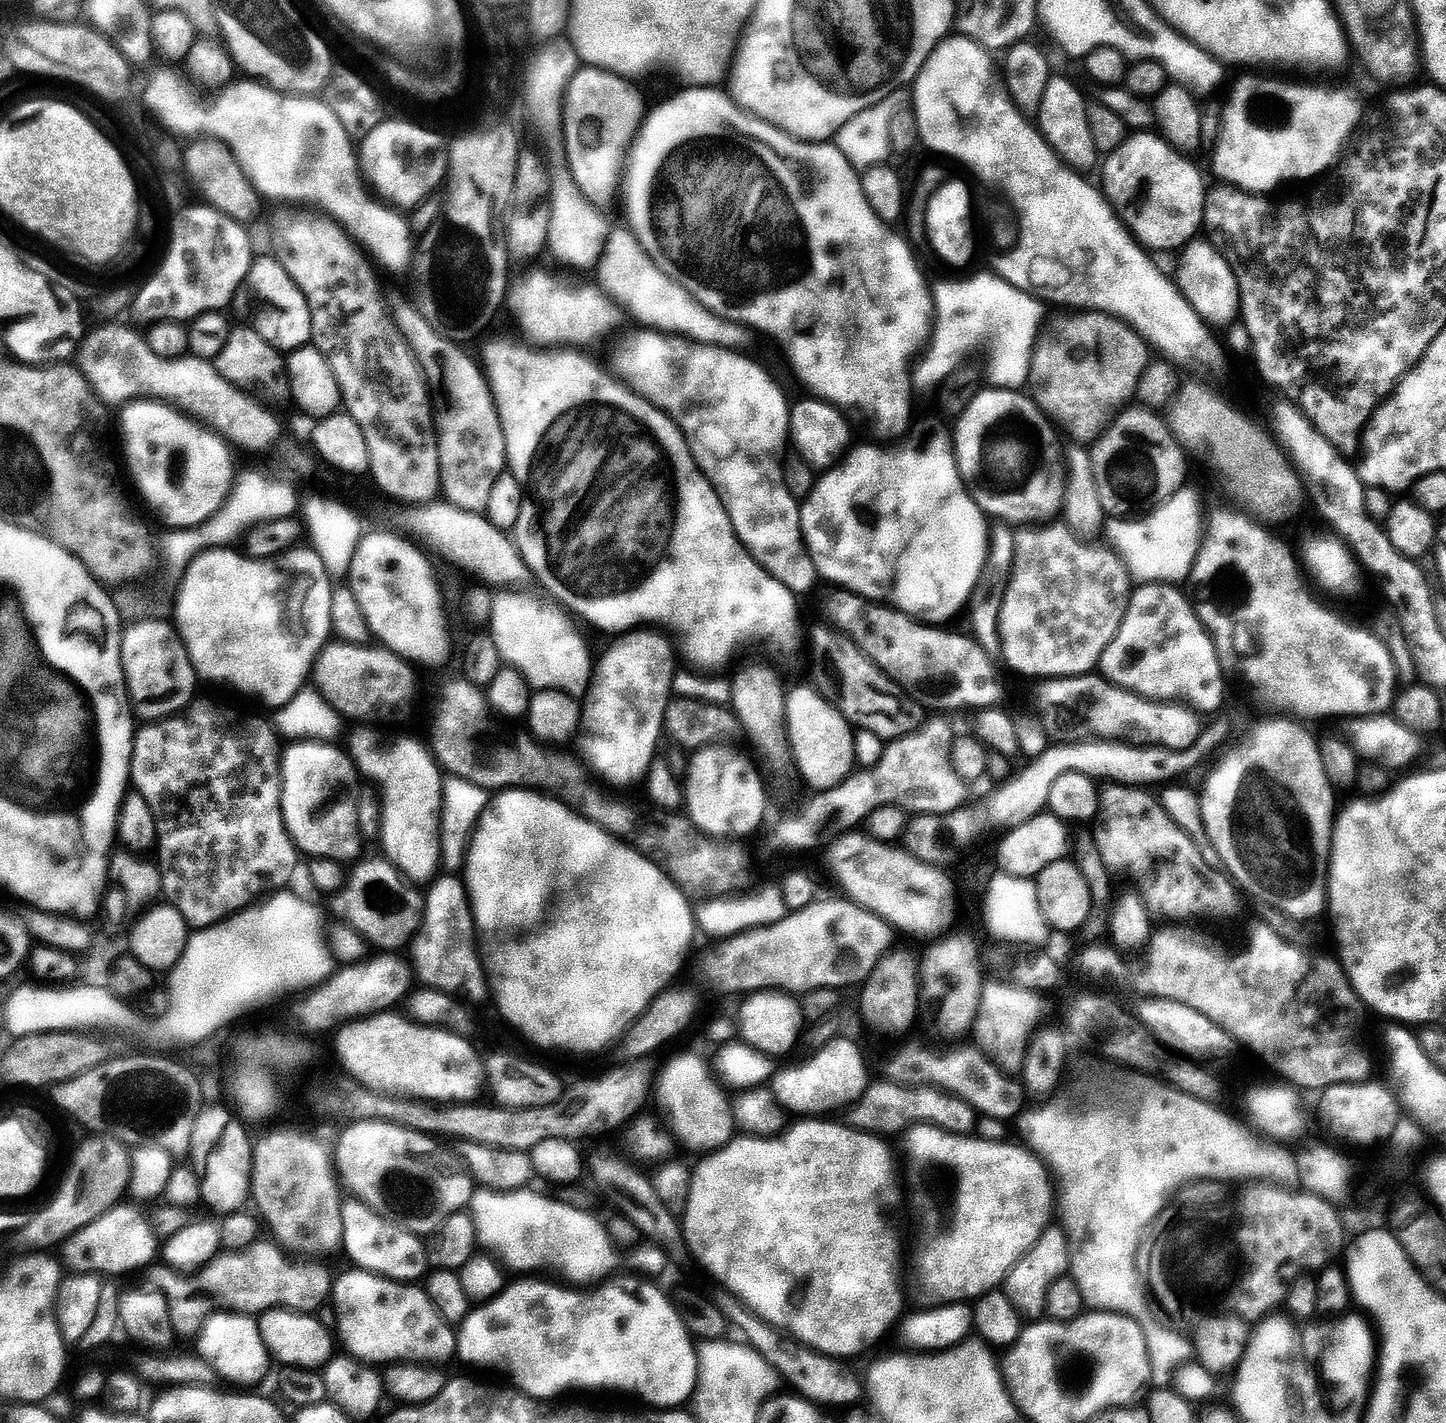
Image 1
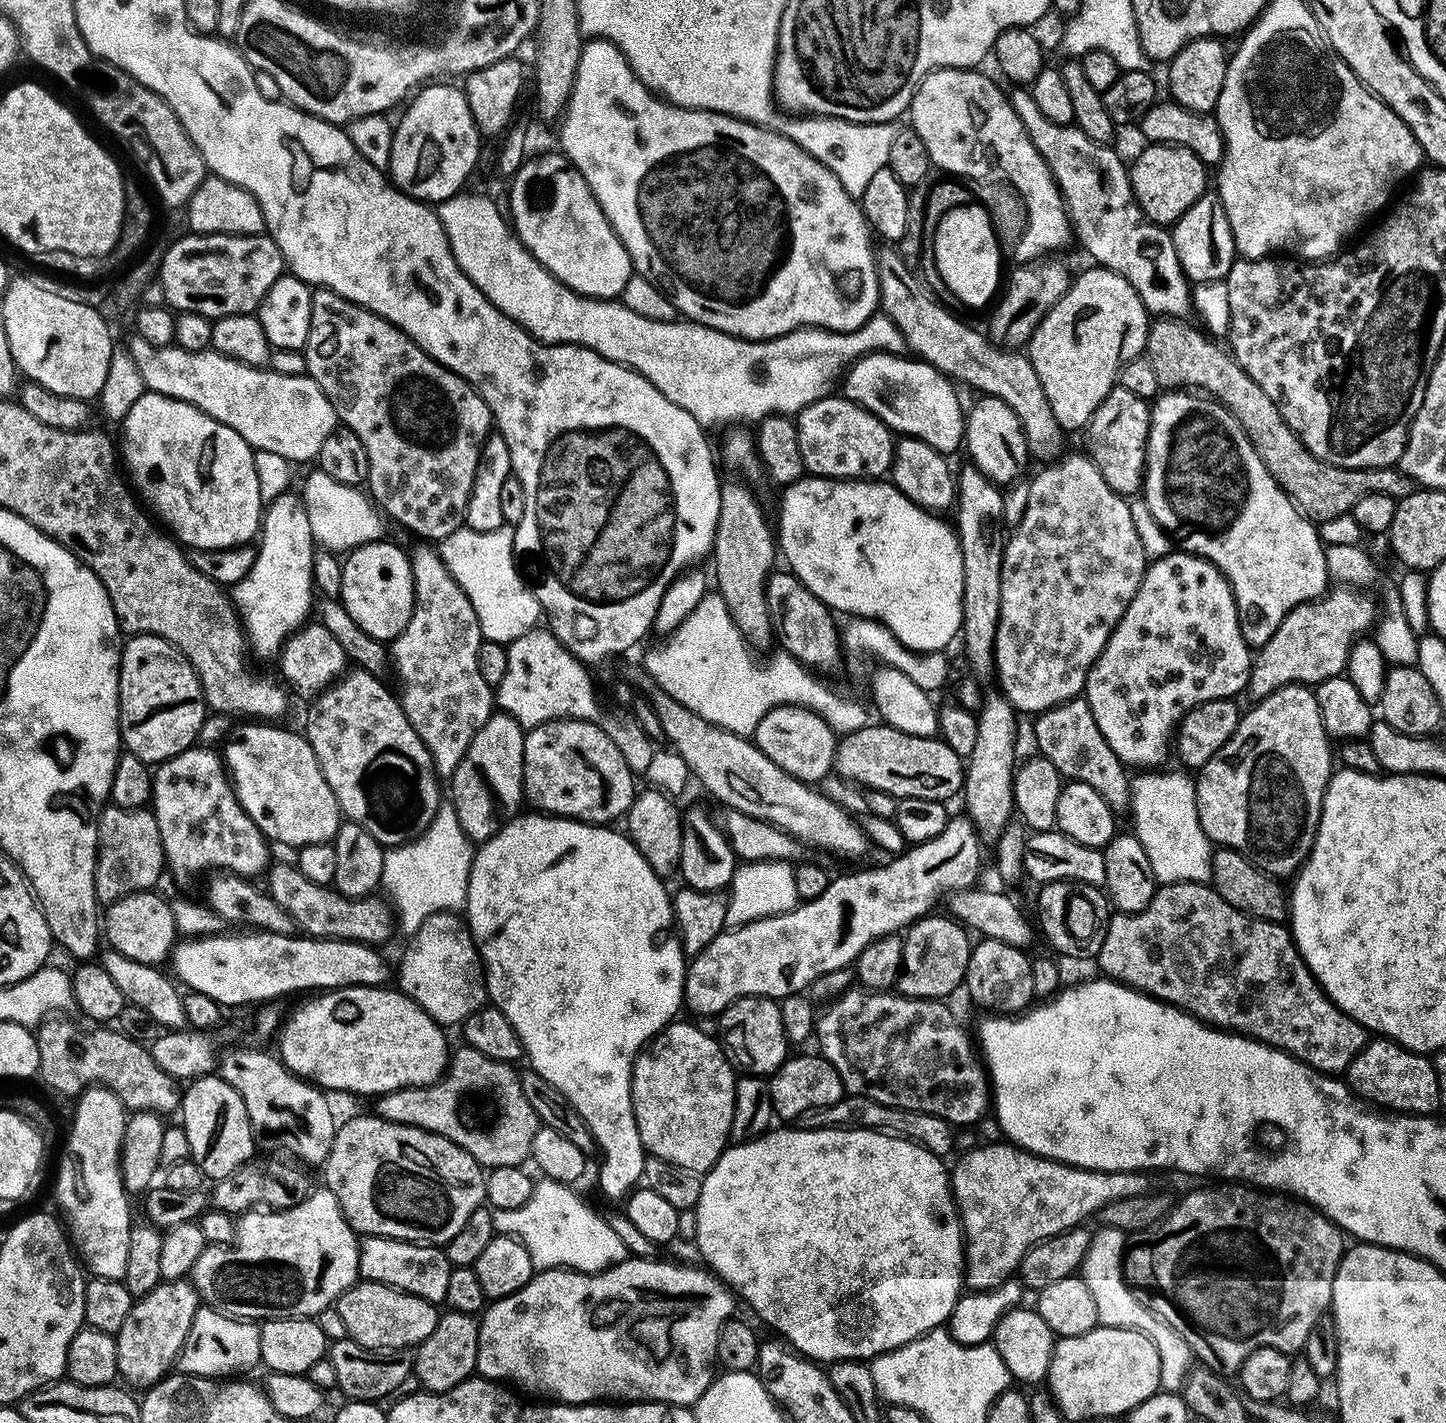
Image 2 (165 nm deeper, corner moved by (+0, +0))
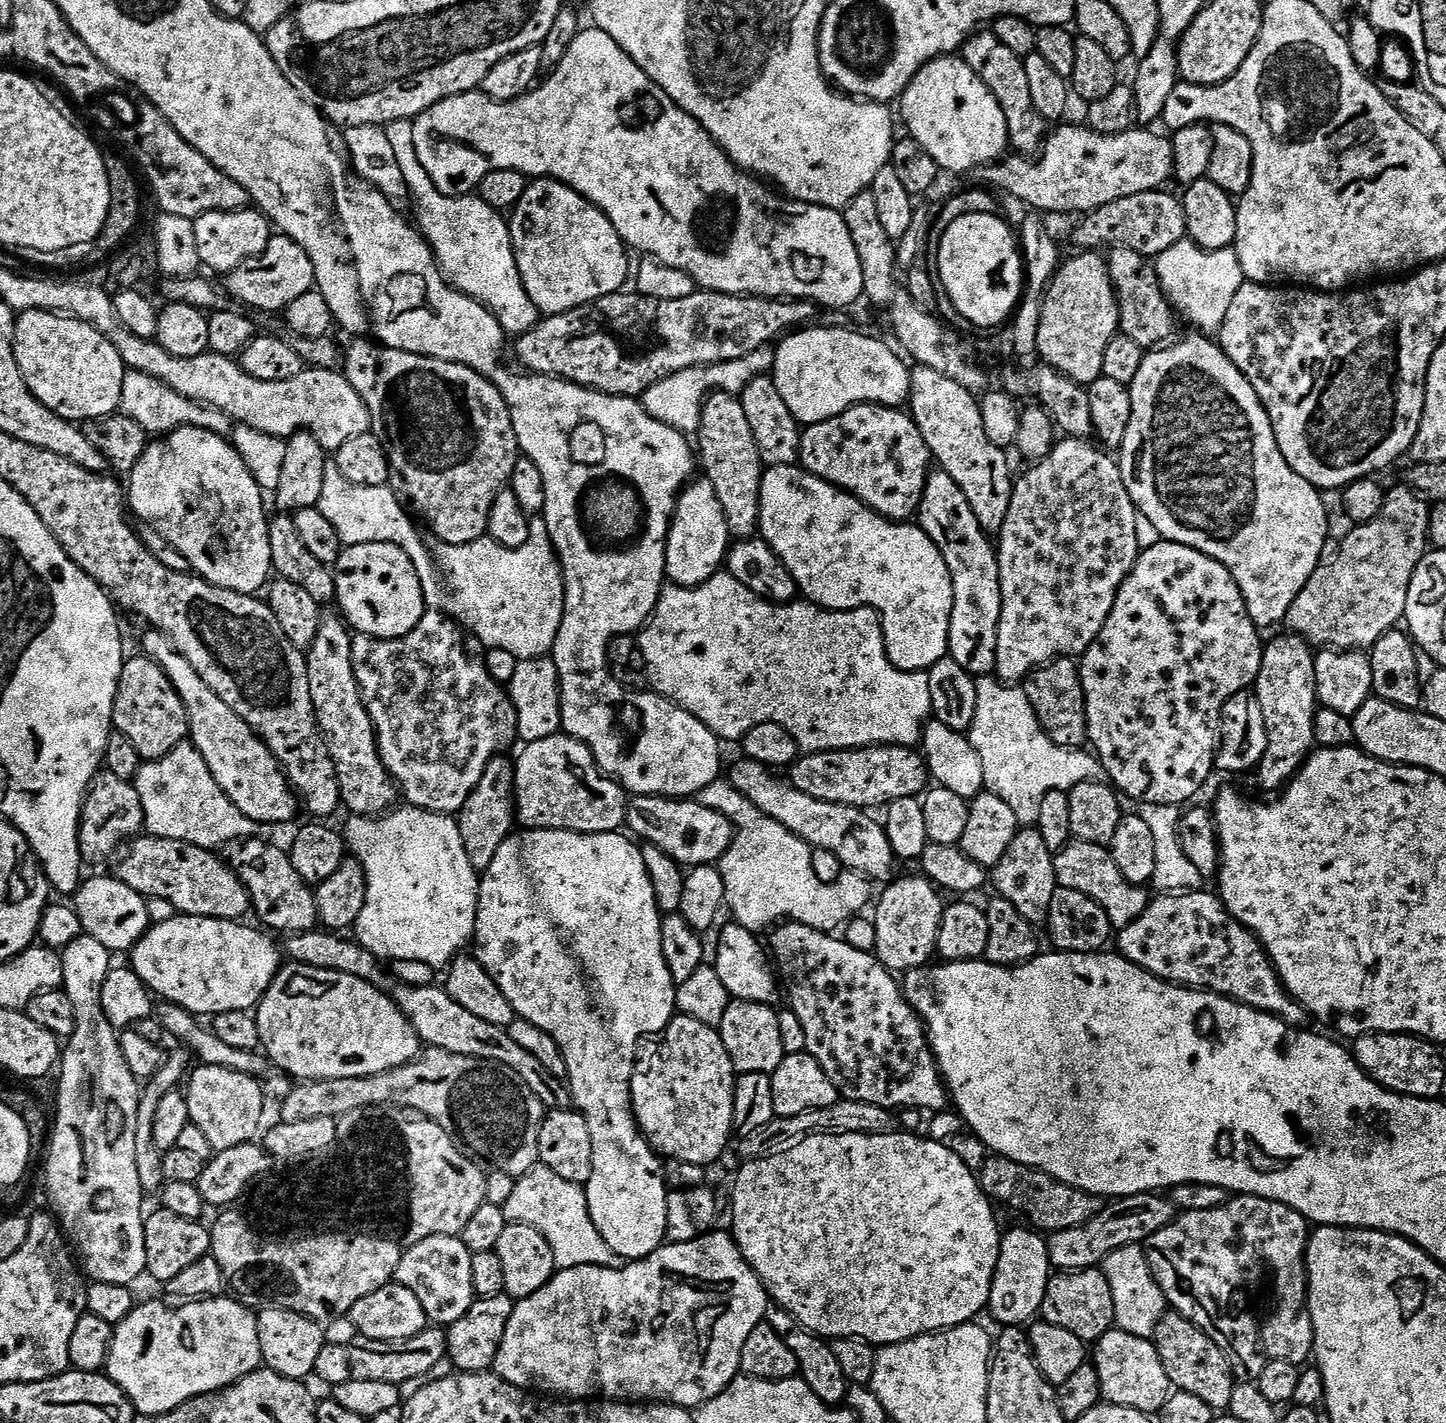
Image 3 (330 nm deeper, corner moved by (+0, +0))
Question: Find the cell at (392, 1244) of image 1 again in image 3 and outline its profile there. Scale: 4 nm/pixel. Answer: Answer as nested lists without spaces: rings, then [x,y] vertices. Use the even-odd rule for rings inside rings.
[[[459,1236],[422,1238],[422,1242],[408,1244],[400,1253],[395,1283],[414,1293],[418,1302],[422,1302],[422,1310],[426,1310],[429,1321],[436,1326],[458,1322],[478,1299],[474,1290],[472,1252]]]

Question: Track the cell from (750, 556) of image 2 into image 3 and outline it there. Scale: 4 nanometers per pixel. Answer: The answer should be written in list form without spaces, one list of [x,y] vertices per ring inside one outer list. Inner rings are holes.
[[[714,392],[705,399],[698,439],[698,460],[702,465],[702,472],[704,468],[703,475],[710,482],[710,486],[714,486],[714,494],[718,494],[718,502],[722,502],[722,514],[726,514],[729,533],[736,538],[755,537],[760,527],[760,487],[766,465],[760,460],[758,442],[754,442],[754,433],[750,431],[746,410],[742,410],[737,397],[725,392]]]

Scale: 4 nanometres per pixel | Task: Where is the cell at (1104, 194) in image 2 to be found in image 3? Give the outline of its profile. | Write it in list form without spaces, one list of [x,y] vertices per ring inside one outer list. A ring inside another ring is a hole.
[[[980,30],[972,35],[962,49],[962,58],[986,82],[986,90],[998,98],[1002,114],[1006,114],[1008,143],[1013,153],[1021,157],[1032,158],[1041,151],[1042,141],[1049,135],[1050,124],[1038,114],[1034,102],[1030,102],[1030,85],[1026,79],[1024,57],[1014,54],[990,30]]]

